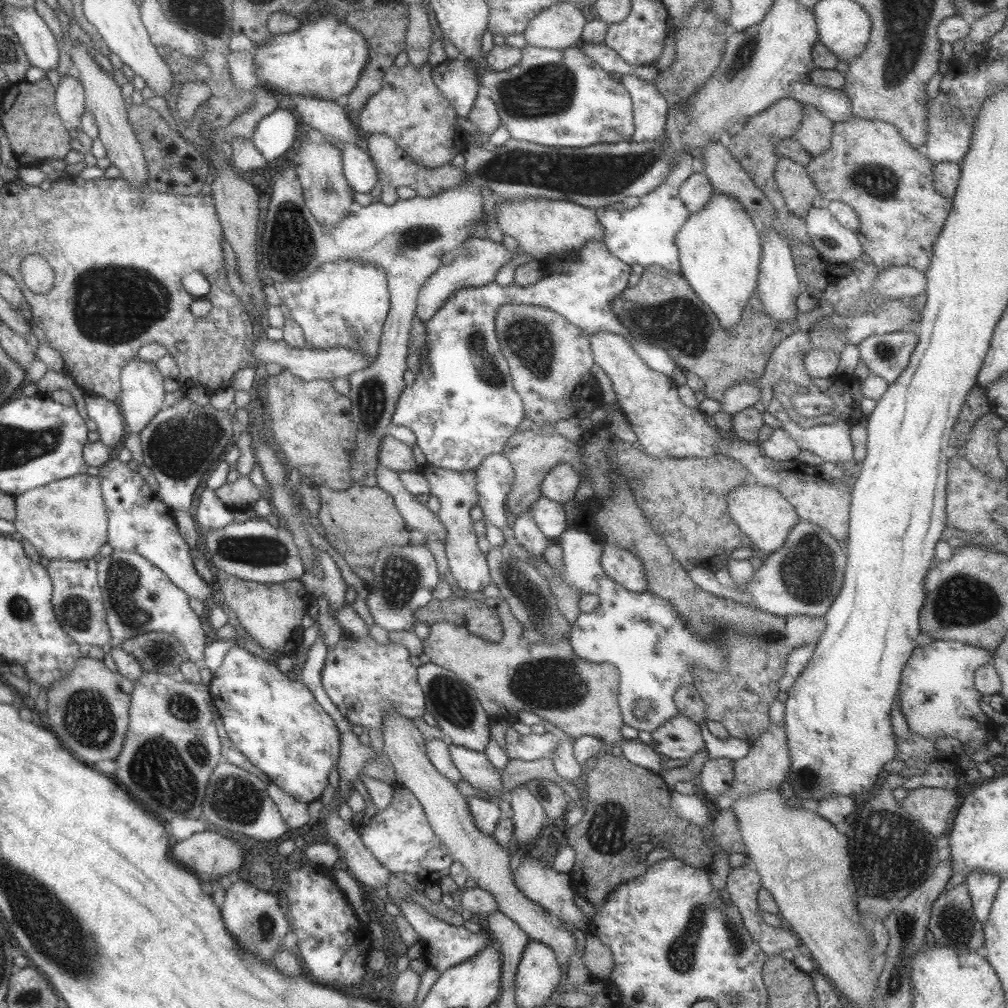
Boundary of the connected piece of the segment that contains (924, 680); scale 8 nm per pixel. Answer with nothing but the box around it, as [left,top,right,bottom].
[898,639,998,752]

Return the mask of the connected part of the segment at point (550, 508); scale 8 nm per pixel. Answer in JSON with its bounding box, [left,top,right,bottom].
[529,495,567,540]

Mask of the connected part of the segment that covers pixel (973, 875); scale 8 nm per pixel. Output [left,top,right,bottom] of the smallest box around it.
[962,871,1002,922]

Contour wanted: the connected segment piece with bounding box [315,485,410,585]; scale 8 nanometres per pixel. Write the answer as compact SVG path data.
M320 485L317 488L319 510L315 517L324 530L325 542L345 559L355 575L372 585L372 568L381 547L406 545L409 540L409 527L399 515L393 497L377 486L352 485L343 491L330 490Z

